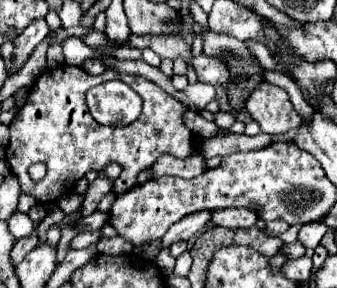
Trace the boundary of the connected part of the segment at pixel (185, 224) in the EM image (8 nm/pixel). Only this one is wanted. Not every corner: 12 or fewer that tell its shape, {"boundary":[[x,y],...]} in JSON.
{"boundary":[[212,211],[180,219],[162,237],[166,249],[174,241],[190,239],[204,229]]}

